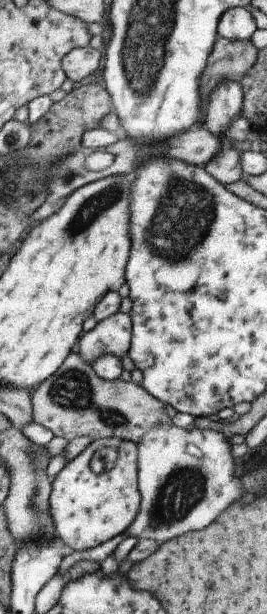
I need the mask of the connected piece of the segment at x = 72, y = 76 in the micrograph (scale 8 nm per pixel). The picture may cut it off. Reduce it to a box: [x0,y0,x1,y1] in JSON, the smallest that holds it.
[60,46,101,83]

